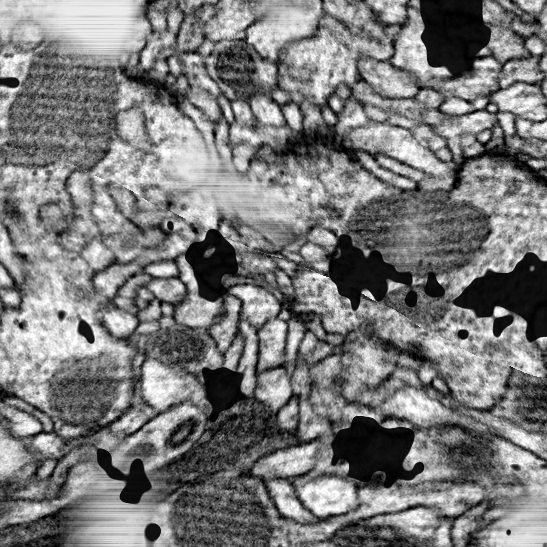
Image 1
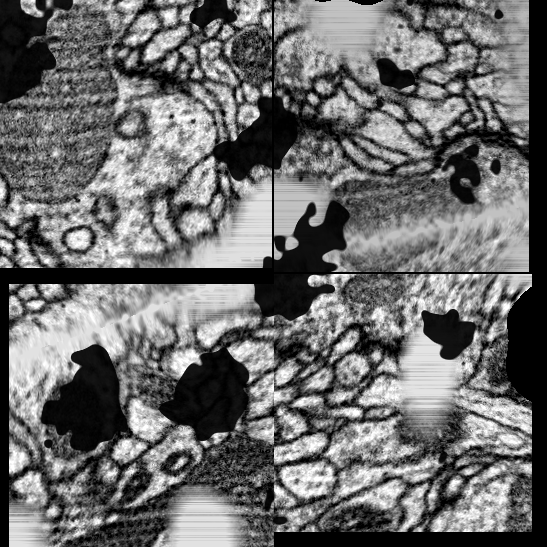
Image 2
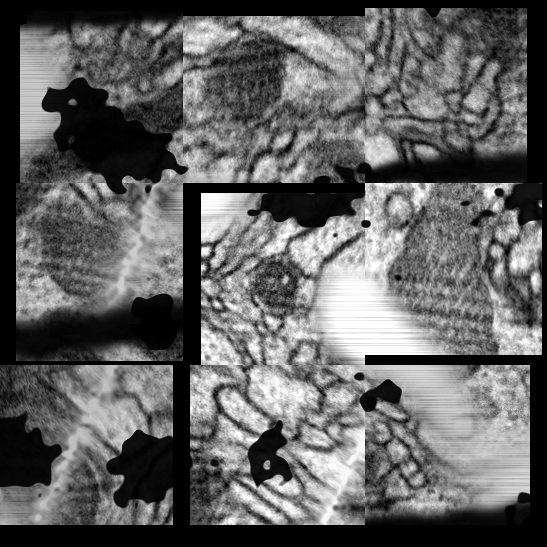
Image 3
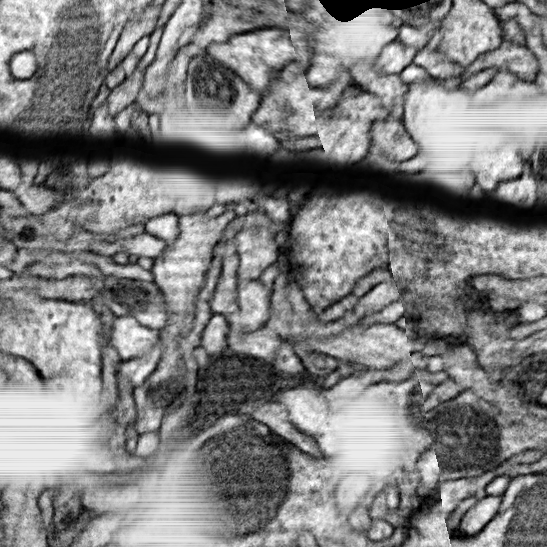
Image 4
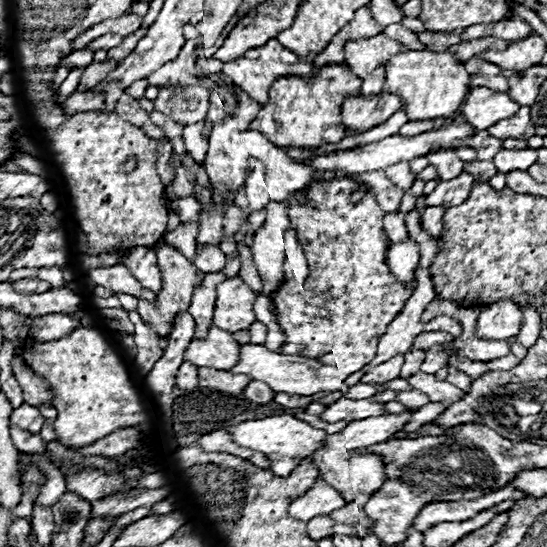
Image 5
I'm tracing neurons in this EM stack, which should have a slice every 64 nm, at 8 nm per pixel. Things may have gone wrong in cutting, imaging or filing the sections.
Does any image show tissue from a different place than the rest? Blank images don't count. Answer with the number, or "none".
none

